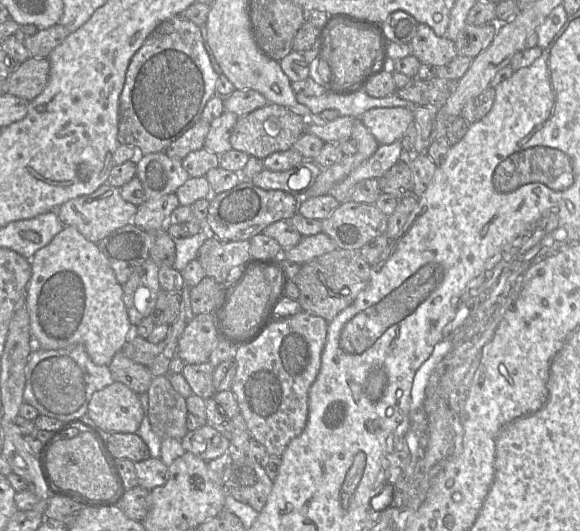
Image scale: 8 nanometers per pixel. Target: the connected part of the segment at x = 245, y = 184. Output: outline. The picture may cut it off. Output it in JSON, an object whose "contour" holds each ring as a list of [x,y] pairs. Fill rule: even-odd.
{"contour":[[[242,178],[233,188],[212,194],[205,228],[223,241],[250,240],[270,224],[289,220],[298,210],[299,199],[282,190],[265,190],[255,186],[248,178]]]}

